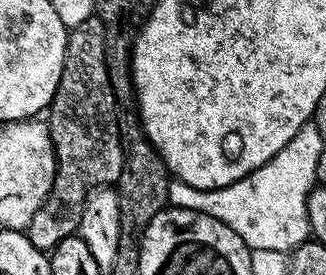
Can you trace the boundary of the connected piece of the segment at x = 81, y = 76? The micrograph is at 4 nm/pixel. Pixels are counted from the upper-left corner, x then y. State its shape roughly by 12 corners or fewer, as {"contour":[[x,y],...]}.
{"contour":[[69,29],[46,111],[56,183],[34,248],[73,237],[94,187],[124,167],[106,32]]}

